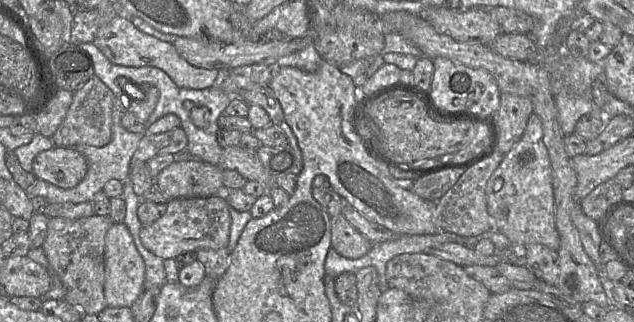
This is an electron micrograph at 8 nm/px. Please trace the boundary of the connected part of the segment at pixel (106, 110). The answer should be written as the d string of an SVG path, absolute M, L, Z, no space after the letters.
M96 75L74 91L65 119L52 136L55 147L103 147L109 144L112 140L113 98L113 92Z

